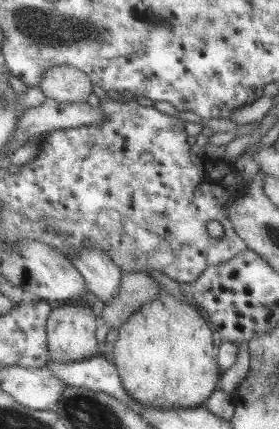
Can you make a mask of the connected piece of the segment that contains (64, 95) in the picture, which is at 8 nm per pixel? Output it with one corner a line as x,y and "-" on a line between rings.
53,65
38,83
46,98
57,103
83,103
92,92
92,83
82,71
69,65

